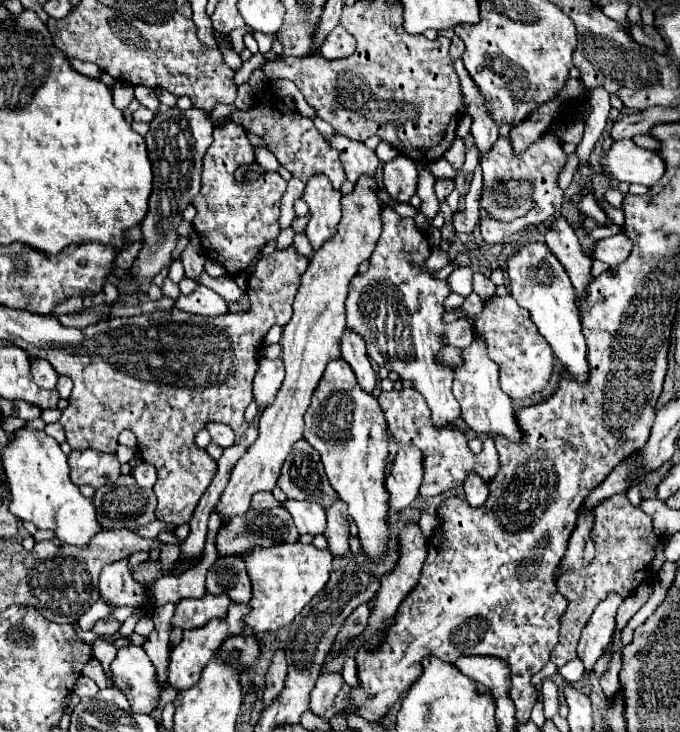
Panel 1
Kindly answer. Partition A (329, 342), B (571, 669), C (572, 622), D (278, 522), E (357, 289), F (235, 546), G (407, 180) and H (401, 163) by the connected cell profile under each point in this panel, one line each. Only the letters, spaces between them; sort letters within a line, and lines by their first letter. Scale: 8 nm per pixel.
A
B
C
D F
E
G H

